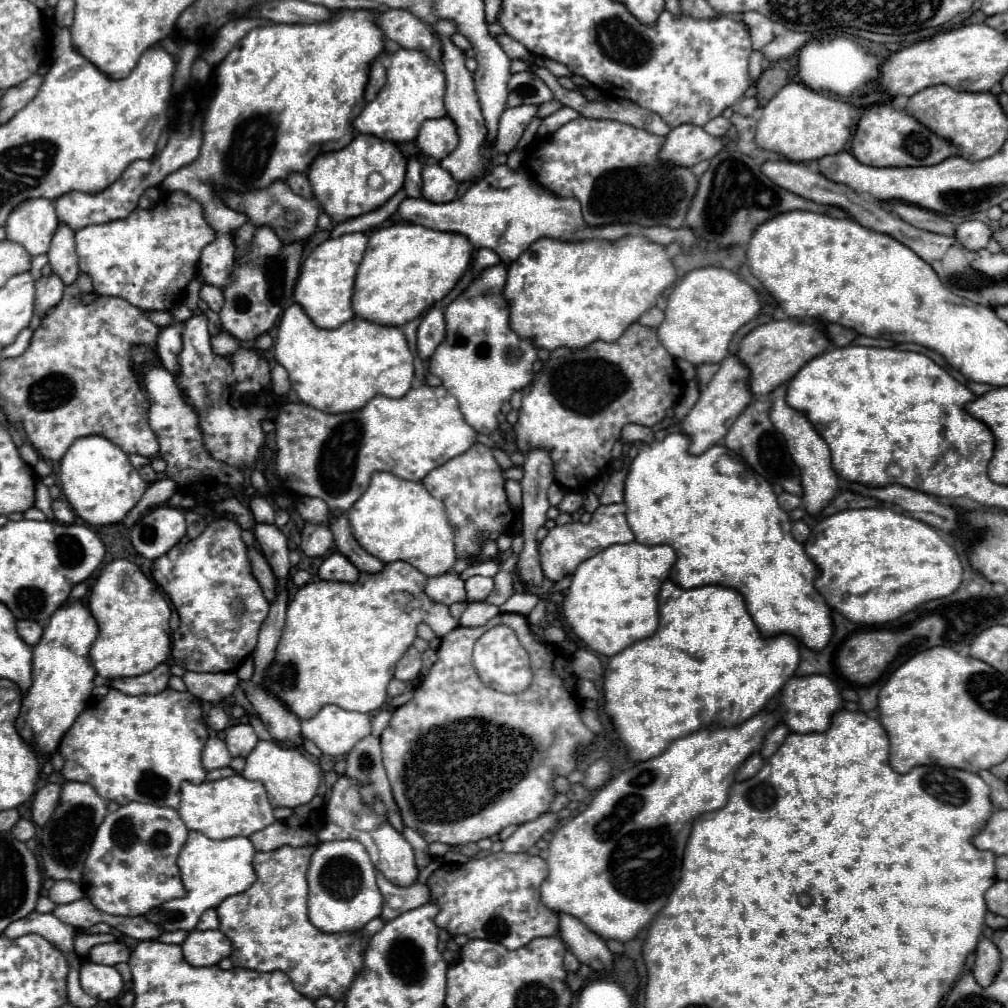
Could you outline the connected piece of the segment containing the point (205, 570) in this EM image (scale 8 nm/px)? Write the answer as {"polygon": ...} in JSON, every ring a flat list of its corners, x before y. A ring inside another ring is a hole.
{"polygon":[[225,517,215,519,197,539,179,543,165,555,155,559,151,571,153,579,169,595,181,619,179,629,171,635,173,661,187,671,209,671,209,673,237,671,237,667,253,653,261,623,265,621,269,611,269,601,263,597,263,591,251,573,251,565,247,559,247,545,241,541,241,529,237,527,237,523]]}

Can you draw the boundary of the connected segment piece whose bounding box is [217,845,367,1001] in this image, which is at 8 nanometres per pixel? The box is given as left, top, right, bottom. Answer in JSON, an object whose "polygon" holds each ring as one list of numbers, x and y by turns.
{"polygon":[[283,845,269,853,255,853,255,883,219,907,219,931,231,941,231,961,235,967,255,971,283,971,291,977,295,989,315,1001,321,995,343,999,351,981,363,967,367,941,361,933,321,933,307,917,307,869,317,845]]}

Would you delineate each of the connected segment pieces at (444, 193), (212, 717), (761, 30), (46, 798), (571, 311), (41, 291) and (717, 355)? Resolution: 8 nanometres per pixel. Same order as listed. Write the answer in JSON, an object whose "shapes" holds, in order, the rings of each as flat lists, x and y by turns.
{"shapes":[[[427,165,423,169,423,197,427,201,453,201,457,181,441,165]],[[211,707,209,715,207,715,207,725,215,731,223,731,227,727,227,723,229,723,227,713,221,707]],[[743,13,741,21,749,27,751,33,751,41,753,41,753,49,761,49,763,45,767,45,773,39,773,21,767,19,761,13]],[[49,783,49,785,45,785,43,789,39,789,35,793,33,807,31,807,31,815,33,815,33,823,37,827,45,827,47,825,53,809,55,809,55,805,59,801,59,791,61,791,59,785]],[[627,235,623,239,619,239,617,243,607,243,607,241,569,241,569,243,563,243,563,241,555,241,555,239,539,239,535,241,517,261,513,261,509,265,509,273,507,273,507,283,505,283,505,289,503,289,503,297,505,301,509,303,509,325,511,329,521,337,521,339,531,339,535,347,543,347,543,349,557,349,557,347,571,347,571,349,581,349,581,347,587,347,589,343,601,339,601,341,615,341,623,335,623,331,635,323,647,309,651,309,657,301,657,297,675,281,675,267,669,259,669,255,665,253,665,247,657,245,657,243,651,243,647,241,643,235]],[[51,275,51,277,41,277,35,283,35,289,37,289,37,293,35,293,35,311,39,315,43,315,61,301,65,285,57,275]],[[719,267,693,269,671,291,663,325,657,327,657,337,675,359,685,359,693,365,719,363,727,355,733,333,755,319,759,309,759,295,735,273]]]}

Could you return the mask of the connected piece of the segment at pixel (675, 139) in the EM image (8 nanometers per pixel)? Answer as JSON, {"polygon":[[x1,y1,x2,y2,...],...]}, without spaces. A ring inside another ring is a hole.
{"polygon":[[679,125,667,135,665,147,659,151,659,161,693,167,703,159,715,157,723,145,727,145,725,137,713,137,697,125]]}

